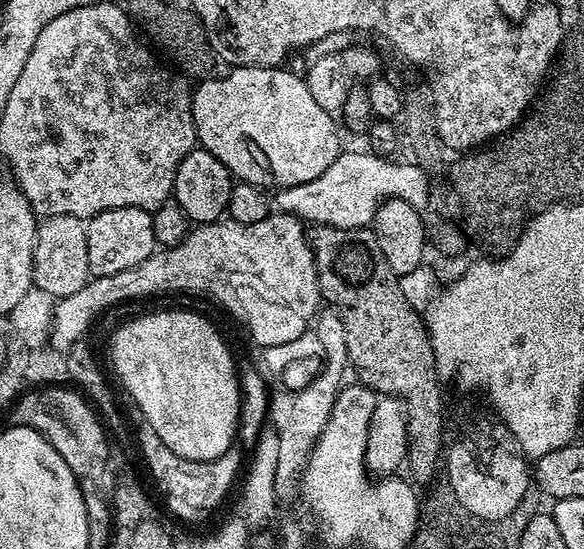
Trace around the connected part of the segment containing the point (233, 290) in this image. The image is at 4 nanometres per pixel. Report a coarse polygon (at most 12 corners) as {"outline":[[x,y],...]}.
{"outline":[[199,224],[180,246],[55,303],[68,351],[102,310],[170,290],[220,302],[256,342],[309,330],[308,227]]}

